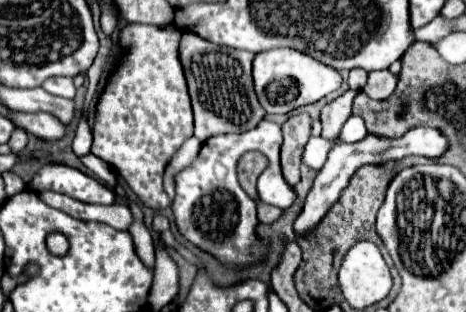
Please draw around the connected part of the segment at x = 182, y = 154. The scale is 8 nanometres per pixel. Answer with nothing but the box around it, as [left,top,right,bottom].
[163,137,202,199]

